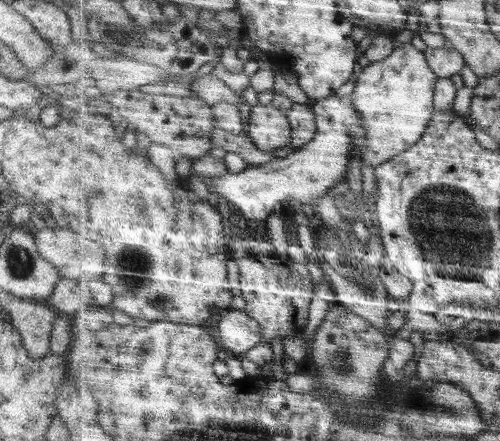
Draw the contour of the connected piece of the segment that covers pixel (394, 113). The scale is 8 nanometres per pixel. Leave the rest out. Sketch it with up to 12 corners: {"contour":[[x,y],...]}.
{"contour":[[412,44],[358,72],[378,168],[423,139],[439,80]]}

